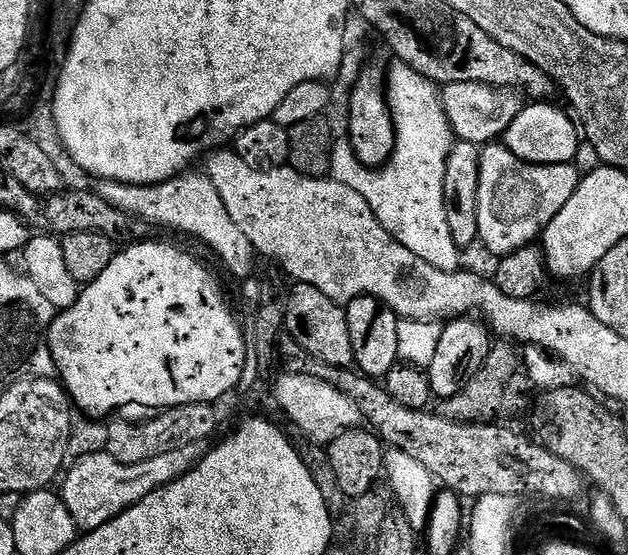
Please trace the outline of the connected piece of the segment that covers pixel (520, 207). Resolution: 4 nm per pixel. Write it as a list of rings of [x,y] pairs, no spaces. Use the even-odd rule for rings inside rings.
[[[491,143],[482,149],[480,159],[480,191],[478,192],[478,218],[480,219],[479,242],[490,253],[505,255],[523,249],[526,245],[537,242],[542,233],[560,215],[564,203],[572,199],[572,191],[576,191],[580,180],[577,164],[569,165],[533,165],[522,161],[504,143]]]

